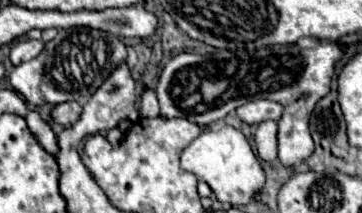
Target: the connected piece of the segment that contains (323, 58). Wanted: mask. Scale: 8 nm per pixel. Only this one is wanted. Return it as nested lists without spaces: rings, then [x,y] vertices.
[[[323,40],[315,48],[299,48],[295,44],[285,44],[273,50],[265,48],[263,60],[239,60],[227,50],[205,56],[179,54],[165,64],[157,82],[157,100],[161,108],[159,116],[185,118],[193,124],[209,126],[211,122],[225,118],[231,110],[239,108],[247,100],[267,98],[281,102],[285,106],[285,112],[283,118],[277,121],[277,156],[283,166],[291,168],[299,162],[305,162],[315,150],[315,142],[309,132],[309,116],[315,104],[331,90],[333,70],[341,56],[343,44],[329,40]]]

